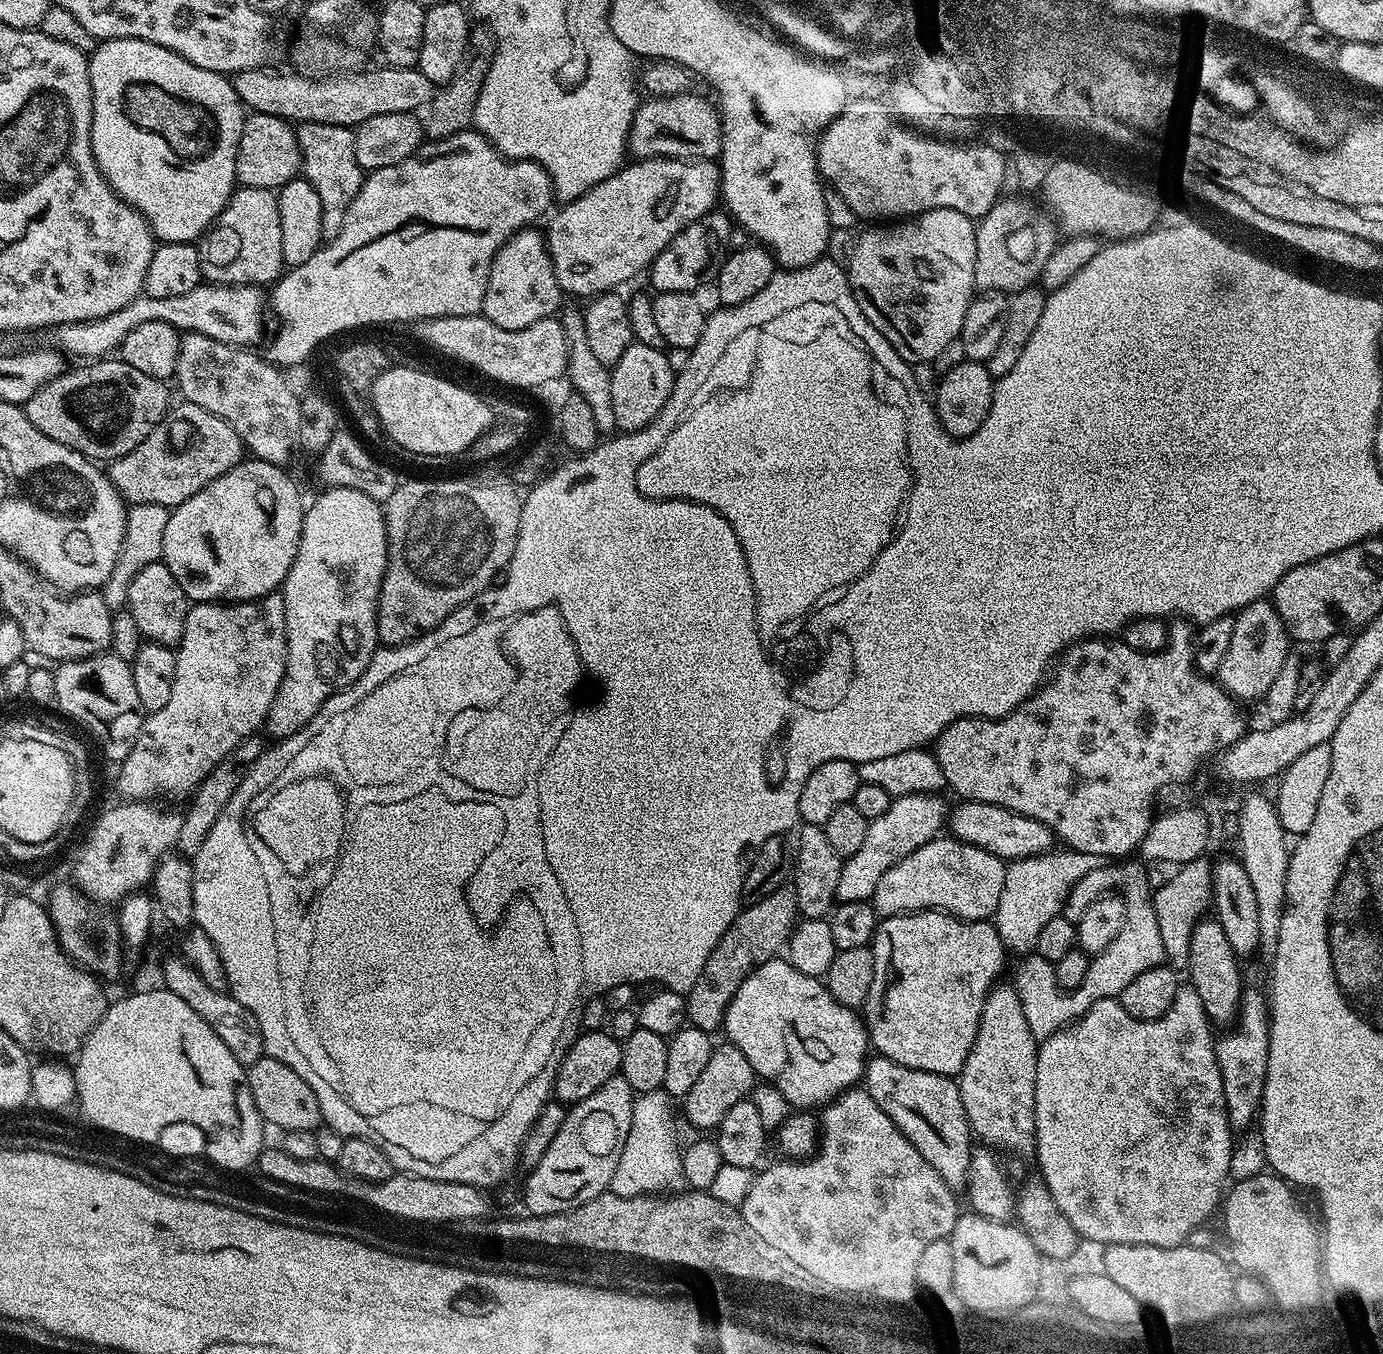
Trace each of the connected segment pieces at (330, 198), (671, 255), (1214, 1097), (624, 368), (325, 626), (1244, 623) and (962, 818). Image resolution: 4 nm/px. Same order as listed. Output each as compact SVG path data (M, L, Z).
M310 122L300 124L296 128L296 138L300 143L300 163L303 179L314 186L318 194L318 202L322 202L322 241L338 238L342 226L346 222L346 210L350 210L350 202L358 198L358 190L364 185L365 171L358 166L358 158L354 156L355 131L346 126L330 126Z
M713 210L698 218L698 222L690 222L690 226L686 226L686 230L674 237L670 246L652 260L653 289L656 292L695 293L703 284L711 285L728 257L733 227L733 221L724 210Z
M1181 986L1181 987L1180 987L1180 989L1179 989L1179 990L1178 990L1178 994L1174 994L1174 1002L1173 1002L1173 1003L1172 1003L1172 1005L1171 1005L1171 1006L1170 1006L1170 1010L1169 1010L1169 1011L1168 1011L1168 1012L1167 1012L1167 1013L1166 1013L1166 1014L1162 1014L1162 1018L1158 1018L1158 1019L1157 1019L1157 1020L1135 1020L1135 1019L1134 1019L1134 1017L1133 1017L1133 1016L1131 1016L1131 1015L1130 1015L1130 1014L1126 1014L1126 1010L1125 1010L1125 1009L1124 1009L1124 1007L1123 1007L1123 1006L1122 1006L1122 1005L1121 1005L1121 1004L1120 1004L1120 1001L1119 1001L1119 999L1116 999L1116 998L1113 998L1113 999L1110 999L1110 1000L1099 1000L1099 1001L1098 1001L1098 1002L1094 1002L1094 1003L1093 1003L1093 1004L1092 1004L1092 1005L1091 1005L1091 1006L1090 1006L1090 1010L1086 1010L1086 1014L1082 1014L1082 1015L1081 1015L1081 1016L1078 1016L1078 1017L1076 1017L1076 1019L1075 1019L1075 1020L1073 1020L1073 1021L1072 1021L1072 1023L1070 1023L1070 1024L1067 1024L1067 1026L1066 1026L1066 1027L1065 1027L1065 1028L1060 1028L1060 1029L1058 1029L1058 1030L1057 1030L1057 1032L1055 1032L1055 1034L1053 1034L1053 1035L1052 1035L1052 1036L1051 1036L1051 1037L1050 1037L1050 1038L1046 1038L1046 1039L1045 1039L1045 1040L1044 1040L1044 1041L1043 1041L1043 1042L1042 1042L1042 1043L1041 1043L1041 1044L1040 1044L1040 1045L1039 1045L1039 1047L1037 1047L1037 1050L1036 1050L1036 1057L1037 1057L1037 1058L1038 1058L1038 1066L1037 1066L1037 1067L1036 1067L1036 1089L1035 1089L1035 1090L1034 1090L1034 1118L1035 1118L1035 1119L1036 1119L1036 1147L1035 1147L1035 1149L1034 1149L1034 1157L1035 1157L1035 1156L1036 1156L1036 1160L1037 1160L1037 1162L1038 1162L1038 1163L1040 1163L1040 1173L1038 1173L1038 1176L1039 1176L1039 1179L1040 1179L1040 1180L1041 1180L1041 1181L1042 1181L1042 1183L1043 1183L1043 1184L1045 1184L1045 1185L1046 1185L1046 1186L1047 1186L1047 1188L1048 1188L1048 1189L1049 1189L1049 1190L1050 1190L1050 1194L1051 1194L1051 1195L1052 1195L1052 1197L1053 1197L1053 1198L1054 1198L1054 1202L1058 1202L1058 1210L1062 1210L1062 1214L1066 1214L1066 1218L1067 1218L1067 1219L1068 1219L1068 1221L1069 1221L1069 1222L1070 1222L1070 1226L1074 1226L1074 1230L1075 1230L1075 1231L1076 1231L1076 1235L1077 1235L1077 1237L1080 1237L1080 1238L1086 1238L1086 1239L1093 1239L1093 1240L1094 1240L1094 1242L1100 1242L1100 1243L1101 1243L1101 1244L1103 1244L1103 1245L1105 1245L1105 1246L1107 1246L1107 1245L1110 1245L1110 1244L1145 1244L1145 1245L1146 1245L1146 1246L1162 1246L1162 1247L1163 1247L1163 1248L1179 1248L1179 1247L1181 1247L1181 1245L1183 1245L1183 1244L1184 1244L1184 1243L1185 1243L1185 1240L1186 1240L1186 1238L1187 1238L1187 1236L1188 1236L1188 1235L1189 1235L1189 1234L1190 1234L1190 1232L1191 1232L1191 1231L1192 1231L1192 1230L1194 1230L1194 1229L1195 1229L1195 1228L1196 1228L1196 1227L1198 1227L1198 1226L1200 1226L1200 1225L1203 1225L1203 1224L1204 1224L1204 1223L1205 1223L1205 1221L1207 1221L1207 1220L1208 1220L1208 1219L1206 1219L1206 1218L1207 1218L1207 1216L1208 1216L1208 1215L1210 1215L1210 1214L1211 1214L1211 1212L1212 1212L1212 1211L1214 1211L1214 1210L1215 1210L1215 1208L1216 1208L1216 1211L1217 1211L1217 1209L1219 1209L1219 1208L1220 1208L1220 1207L1221 1207L1221 1204L1222 1204L1222 1189L1223 1189L1223 1188L1224 1188L1224 1187L1225 1187L1225 1184L1224 1184L1224 1179L1225 1179L1225 1180L1226 1180L1226 1181L1227 1181L1227 1180L1228 1180L1228 1179L1229 1179L1229 1176L1230 1176L1230 1175L1229 1175L1229 1172L1230 1172L1230 1170L1231 1170L1231 1156L1232 1156L1232 1152L1233 1152L1233 1147L1234 1147L1234 1139L1233 1139L1233 1140L1232 1140L1232 1135L1234 1135L1234 1129L1233 1129L1233 1126L1232 1126L1232 1124L1231 1124L1231 1123L1230 1123L1230 1121L1229 1121L1229 1120L1228 1120L1228 1108L1227 1108L1227 1107L1226 1107L1226 1098L1225 1098L1225 1097L1224 1097L1224 1091L1223 1091L1223 1090L1222 1090L1222 1074L1221 1074L1221 1073L1220 1073L1220 1067L1219 1067L1219 1066L1218 1066L1218 1058L1217 1058L1217 1057L1216 1057L1216 1040L1215 1040L1215 1039L1214 1039L1214 1035L1213 1035L1213 1036L1212 1036L1212 1031L1214 1031L1214 1028L1213 1028L1213 1025L1212 1025L1212 1024L1211 1024L1211 1023L1210 1023L1210 1021L1209 1021L1209 1018L1208 1018L1208 1015L1207 1015L1207 1014L1206 1014L1206 1010L1202 1010L1202 998L1198 998L1198 994L1197 994L1197 993L1196 993L1196 989L1195 989L1195 988L1193 988L1193 987L1191 987L1191 986Z
M634 342L626 354L611 365L610 398L614 402L614 422L621 433L642 430L660 413L662 406L666 406L672 393L674 367L664 354L654 346Z
M328 488L317 498L313 504L307 505L304 521L302 522L302 538L300 549L294 558L294 562L288 571L288 577L284 580L282 591L284 593L284 605L286 606L286 674L278 686L278 694L274 694L274 702L268 711L266 732L272 738L289 736L294 734L302 726L306 726L318 713L320 707L335 692L340 692L350 686L366 670L366 666L372 661L372 655L376 653L378 641L376 638L376 607L378 606L378 594L382 586L382 578L388 561L388 539L386 538L386 522L384 521L384 509L381 501L362 494L362 490L350 490L349 488Z
M1271 599L1250 602L1234 616L1234 635L1230 650L1218 673L1218 683L1237 702L1260 700L1276 684L1288 660L1290 637Z
M965 800L957 803L950 812L950 832L957 840L978 846L999 860L1011 862L1027 856L1040 856L1053 847L1052 831L1034 818L1026 818L1009 808L987 804L981 800Z

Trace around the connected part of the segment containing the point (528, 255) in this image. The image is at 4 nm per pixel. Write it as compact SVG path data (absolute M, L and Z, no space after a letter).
M529 226L514 233L496 252L490 266L482 314L494 322L494 326L502 326L502 330L522 330L547 316L555 317L561 311L562 293L548 254L546 236L536 230Z

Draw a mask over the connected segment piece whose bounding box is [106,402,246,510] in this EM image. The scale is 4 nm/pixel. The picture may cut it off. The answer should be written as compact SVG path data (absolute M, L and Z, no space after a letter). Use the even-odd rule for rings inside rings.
M187 402L173 407L161 422L144 441L130 454L120 456L107 465L106 471L120 495L129 505L157 504L166 509L177 508L186 498L198 494L214 478L226 474L234 465L245 459L244 443L238 438L236 431L222 418L210 414L210 410L202 410L202 406L194 406Z

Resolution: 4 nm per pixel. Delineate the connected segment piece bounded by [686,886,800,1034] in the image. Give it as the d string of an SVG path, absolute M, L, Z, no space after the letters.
M785 886L766 894L756 904L741 907L739 914L730 922L730 930L722 934L718 946L706 958L698 982L686 993L686 1016L691 1027L700 1028L709 1034L723 1029L726 1010L742 982L755 968L777 959L785 951L792 930L798 923L798 898L795 887Z

